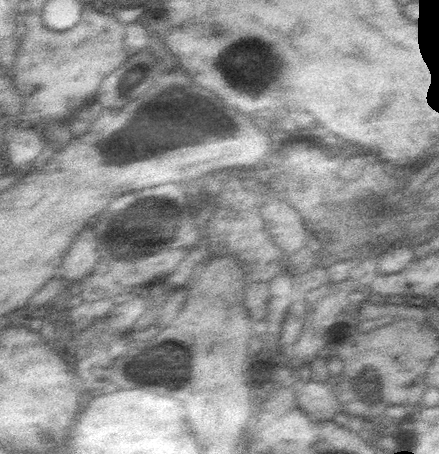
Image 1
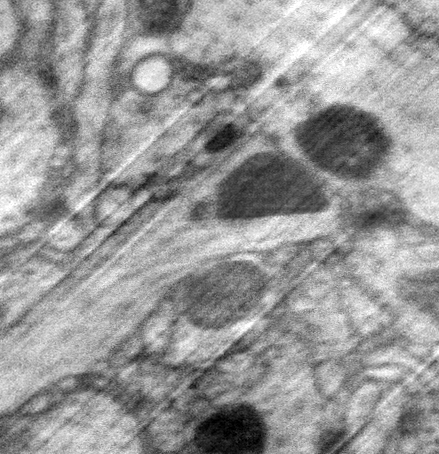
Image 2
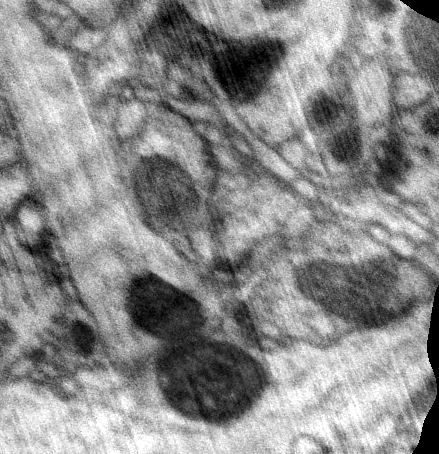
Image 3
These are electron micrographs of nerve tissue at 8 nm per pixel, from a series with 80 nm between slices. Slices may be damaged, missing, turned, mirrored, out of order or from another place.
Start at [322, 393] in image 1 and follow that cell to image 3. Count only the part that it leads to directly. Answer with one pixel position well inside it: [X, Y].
[409, 88]

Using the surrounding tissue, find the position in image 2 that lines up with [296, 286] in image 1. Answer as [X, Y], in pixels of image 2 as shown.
[373, 361]

